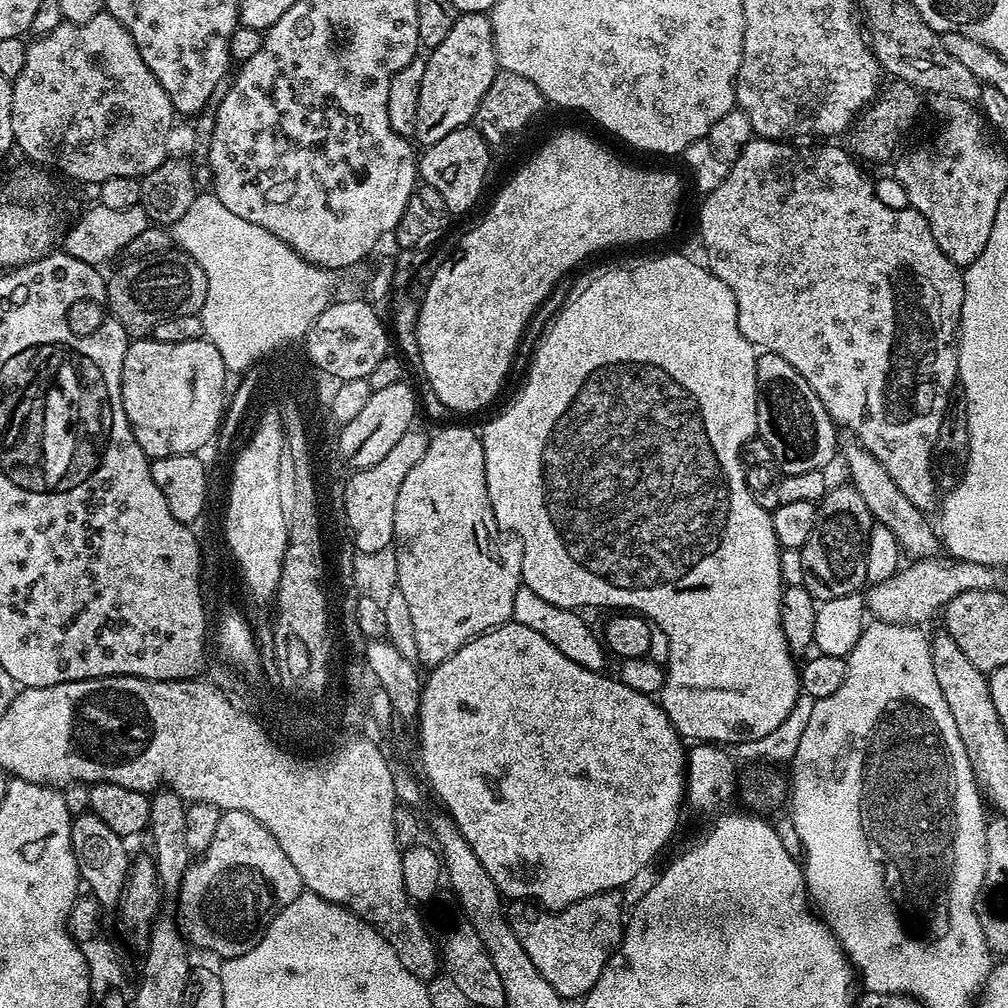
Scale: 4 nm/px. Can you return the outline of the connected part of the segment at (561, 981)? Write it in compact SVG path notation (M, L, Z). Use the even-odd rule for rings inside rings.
M620 890L599 892L559 910L545 910L524 902L516 913L511 913L510 923L518 942L522 942L522 950L530 954L530 962L538 966L538 974L542 974L565 1001L579 1001L587 996L608 965L608 959L619 948L626 923L624 894Z

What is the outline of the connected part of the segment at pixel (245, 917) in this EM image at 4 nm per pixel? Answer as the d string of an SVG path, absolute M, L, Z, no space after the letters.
M224 812L207 853L183 874L178 924L193 949L213 951L221 958L241 956L261 940L276 914L303 891L294 862L286 858L286 850L278 846L270 830L245 812Z

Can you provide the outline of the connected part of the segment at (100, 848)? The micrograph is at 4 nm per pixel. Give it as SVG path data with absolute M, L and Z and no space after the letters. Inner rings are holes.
M91 810L73 815L70 846L78 862L80 878L104 910L115 909L119 905L128 882L130 855L124 844L127 844L125 837L110 830L110 826L106 826L106 822L102 822L102 818L98 818Z

